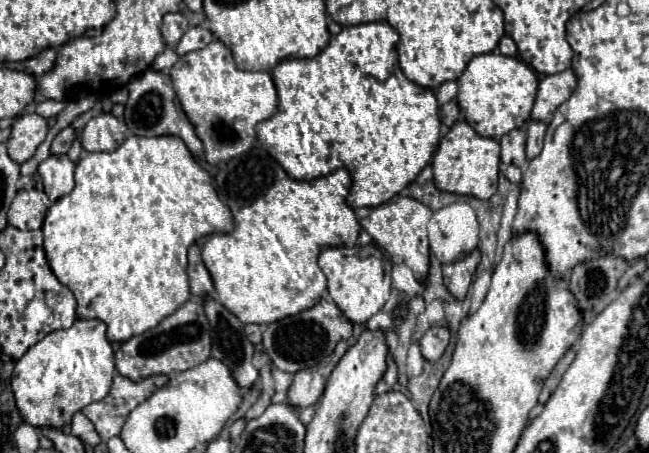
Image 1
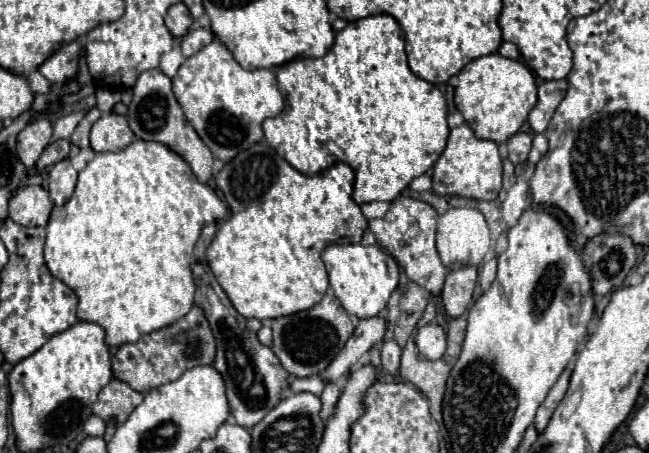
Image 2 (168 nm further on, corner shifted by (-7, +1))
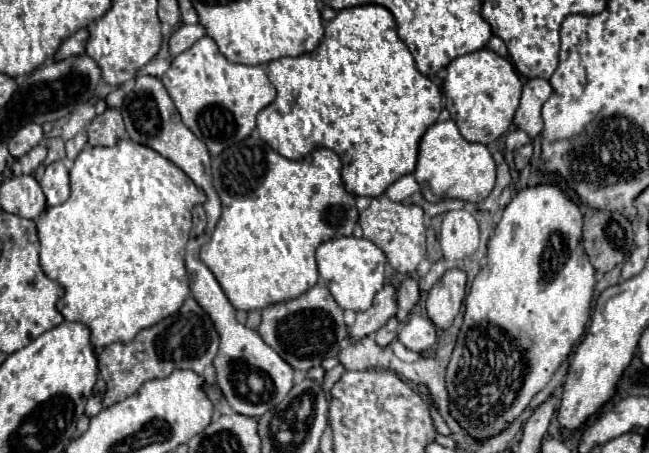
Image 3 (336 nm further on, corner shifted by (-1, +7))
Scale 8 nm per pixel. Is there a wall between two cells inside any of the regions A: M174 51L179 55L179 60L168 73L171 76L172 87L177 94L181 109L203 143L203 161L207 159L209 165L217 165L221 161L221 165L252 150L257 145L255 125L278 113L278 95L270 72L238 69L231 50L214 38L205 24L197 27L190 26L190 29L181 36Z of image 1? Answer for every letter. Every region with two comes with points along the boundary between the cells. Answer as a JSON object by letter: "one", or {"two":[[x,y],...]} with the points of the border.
{"A":{"two":[[213,37],[200,49],[191,50],[179,56]]}}

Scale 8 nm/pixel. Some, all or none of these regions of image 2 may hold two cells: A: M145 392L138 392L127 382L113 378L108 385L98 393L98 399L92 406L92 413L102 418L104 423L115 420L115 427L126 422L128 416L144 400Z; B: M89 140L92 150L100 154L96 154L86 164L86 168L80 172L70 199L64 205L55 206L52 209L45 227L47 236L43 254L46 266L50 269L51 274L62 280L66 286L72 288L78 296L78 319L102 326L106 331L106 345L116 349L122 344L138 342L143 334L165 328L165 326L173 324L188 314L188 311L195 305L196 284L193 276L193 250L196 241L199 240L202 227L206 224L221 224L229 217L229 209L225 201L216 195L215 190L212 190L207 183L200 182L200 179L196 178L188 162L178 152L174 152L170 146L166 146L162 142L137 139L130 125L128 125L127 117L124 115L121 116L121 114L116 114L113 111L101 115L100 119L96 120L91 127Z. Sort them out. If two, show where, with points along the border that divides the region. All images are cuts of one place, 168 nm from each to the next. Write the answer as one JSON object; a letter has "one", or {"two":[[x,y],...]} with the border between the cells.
{"A":"one","B":{"two":[[136,138],[122,149],[99,152]]}}

